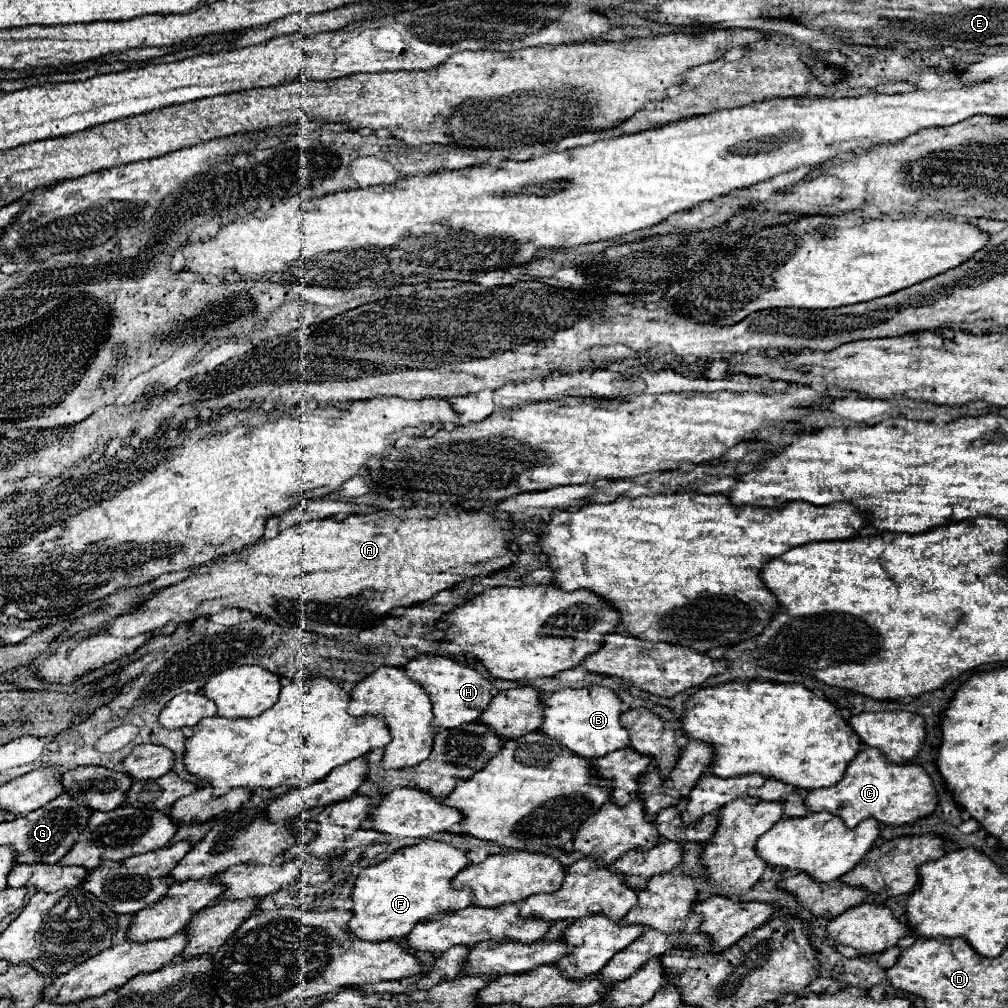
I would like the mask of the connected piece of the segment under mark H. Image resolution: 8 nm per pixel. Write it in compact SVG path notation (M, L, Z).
M421 653L407 663L407 675L421 683L427 693L431 695L435 725L443 729L453 729L463 723L477 721L479 715L487 709L489 699L493 699L493 681L483 677L477 669L469 667L467 663L459 663L449 655L427 655Z

